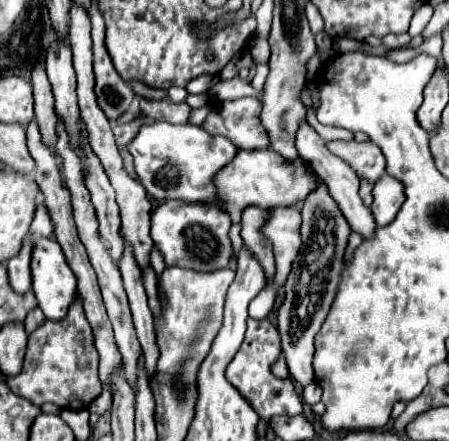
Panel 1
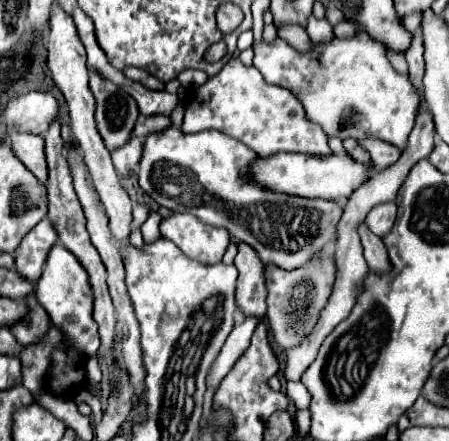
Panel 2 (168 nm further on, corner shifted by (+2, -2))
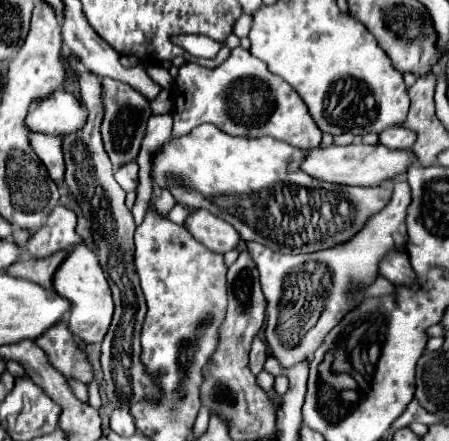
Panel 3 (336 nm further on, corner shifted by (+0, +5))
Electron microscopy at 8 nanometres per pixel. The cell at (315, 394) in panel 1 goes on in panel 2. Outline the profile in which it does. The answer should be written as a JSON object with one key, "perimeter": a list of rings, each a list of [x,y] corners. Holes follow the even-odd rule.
{"perimeter":[[[288,381],[288,385],[286,385],[286,395],[288,395],[288,399],[294,401],[294,405],[296,405],[298,409],[308,409],[308,403],[310,403],[310,399],[312,399],[312,395],[308,395],[308,389],[306,389],[300,381],[296,381],[296,383]]]}

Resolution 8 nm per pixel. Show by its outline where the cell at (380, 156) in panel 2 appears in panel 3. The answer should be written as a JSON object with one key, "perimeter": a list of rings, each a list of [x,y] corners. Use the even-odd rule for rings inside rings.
{"perimeter":[[[392,126],[380,132],[380,142],[392,150],[400,150],[400,148],[412,148],[416,142],[416,132],[404,128],[404,126]]]}

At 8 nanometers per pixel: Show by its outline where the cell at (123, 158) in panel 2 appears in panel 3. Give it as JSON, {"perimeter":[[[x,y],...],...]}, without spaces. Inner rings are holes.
{"perimeter":[[[130,162],[130,164],[122,166],[116,172],[116,182],[122,186],[124,192],[136,192],[136,188],[138,188],[138,164]]]}

